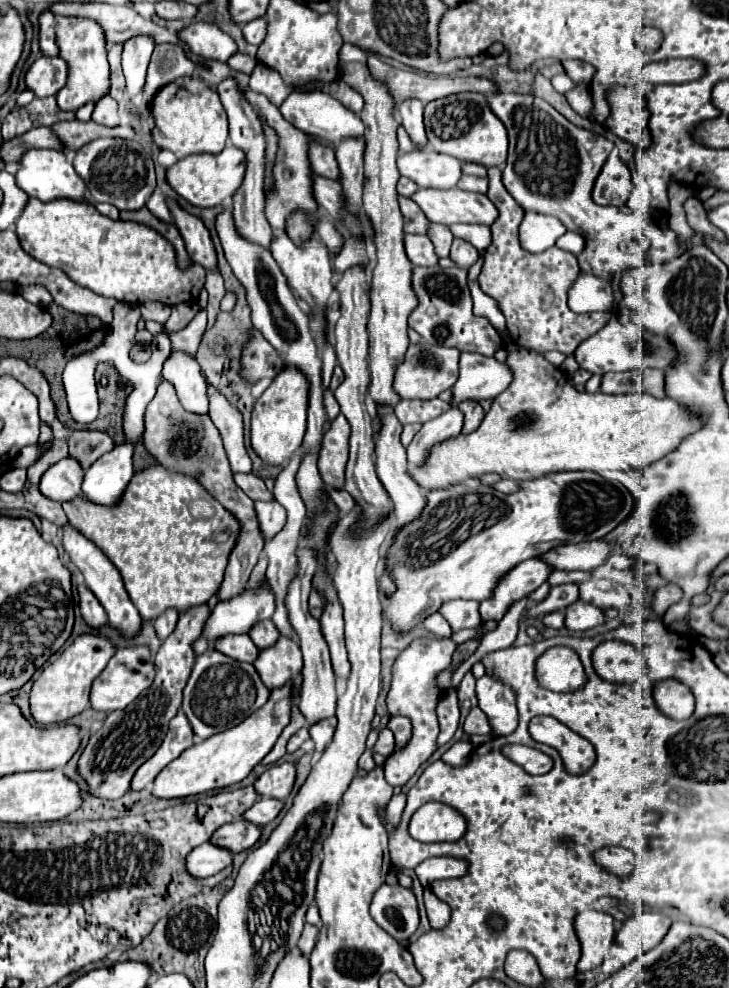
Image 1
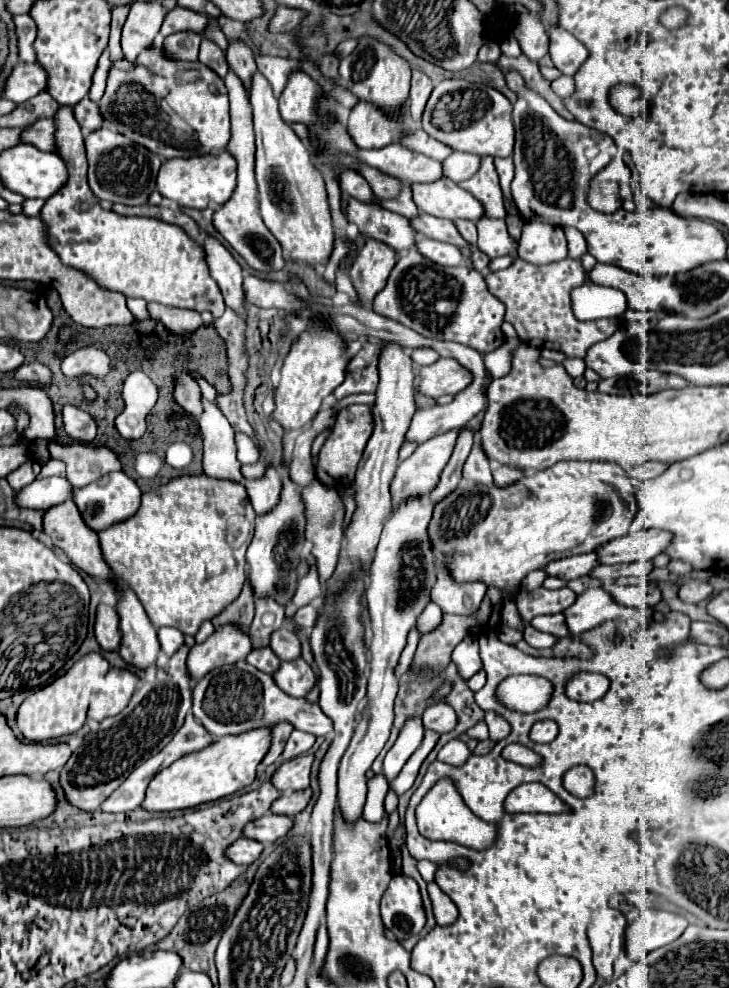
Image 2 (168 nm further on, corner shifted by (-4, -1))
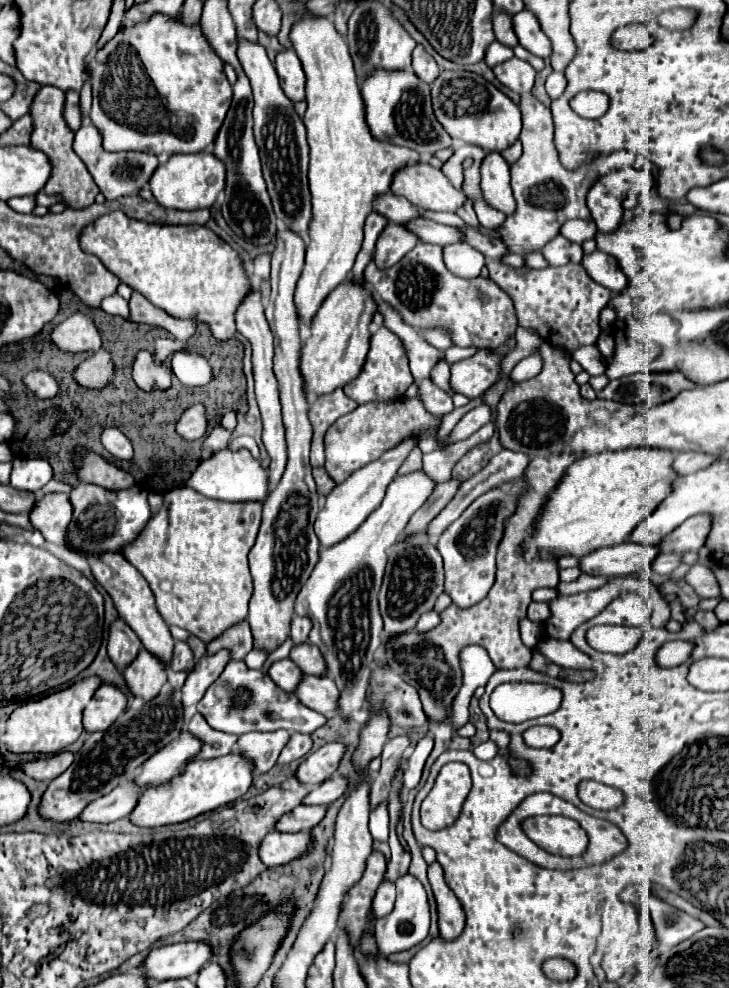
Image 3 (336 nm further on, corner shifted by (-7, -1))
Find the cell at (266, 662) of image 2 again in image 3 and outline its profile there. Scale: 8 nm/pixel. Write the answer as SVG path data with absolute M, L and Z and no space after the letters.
M284 658L280 662L274 662L268 674L272 682L280 686L284 692L296 692L296 684L300 684L302 670L290 658Z

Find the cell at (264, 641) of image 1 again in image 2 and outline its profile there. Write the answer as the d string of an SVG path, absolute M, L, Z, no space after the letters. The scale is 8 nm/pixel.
M281 626L279 630L275 630L271 634L271 640L269 640L269 648L281 658L281 660L295 660L301 656L301 644L299 644L299 638L287 630L285 626Z

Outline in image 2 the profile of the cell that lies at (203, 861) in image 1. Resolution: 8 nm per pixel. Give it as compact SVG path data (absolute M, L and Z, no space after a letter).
M239 838L225 850L225 856L229 856L229 860L233 860L235 864L249 866L259 858L261 852L263 852L263 844L249 838Z

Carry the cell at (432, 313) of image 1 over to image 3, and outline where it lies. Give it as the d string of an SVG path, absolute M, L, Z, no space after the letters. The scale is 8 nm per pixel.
M418 242L398 264L380 270L374 260L364 270L364 278L374 286L378 296L396 308L406 324L414 328L448 328L456 346L462 348L500 348L516 332L518 320L512 298L486 278L464 280L448 272L442 258L442 248L428 242Z

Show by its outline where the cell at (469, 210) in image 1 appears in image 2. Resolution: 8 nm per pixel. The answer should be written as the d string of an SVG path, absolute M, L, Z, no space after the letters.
M443 178L429 184L411 184L413 202L417 204L419 212L447 218L447 220L473 220L485 216L483 204L469 194L467 190L459 188L453 180Z

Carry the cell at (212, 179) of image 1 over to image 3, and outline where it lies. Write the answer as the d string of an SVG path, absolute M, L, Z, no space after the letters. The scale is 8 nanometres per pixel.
M208 152L170 156L170 160L158 166L150 178L150 190L154 200L164 208L176 208L176 210L212 208L224 184L226 184L226 168L220 160L216 160L214 154Z

